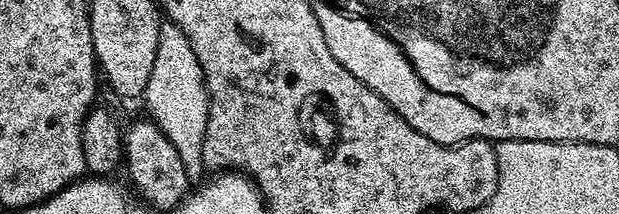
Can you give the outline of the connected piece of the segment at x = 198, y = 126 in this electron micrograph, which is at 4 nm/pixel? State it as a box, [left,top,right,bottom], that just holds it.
[142,21,208,169]

